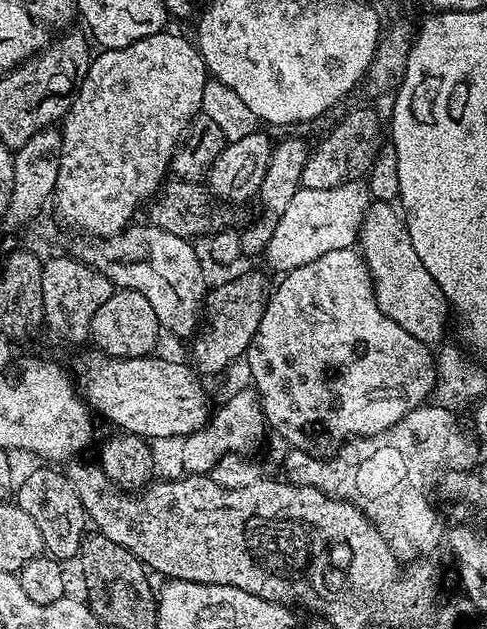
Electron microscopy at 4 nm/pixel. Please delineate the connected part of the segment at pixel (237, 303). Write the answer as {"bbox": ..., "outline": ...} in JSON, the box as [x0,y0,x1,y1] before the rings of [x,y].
{"bbox":[193,272,270,374],"outline":[[[248,272],[240,277],[237,282],[231,284],[230,290],[211,318],[208,328],[199,333],[199,336],[201,336],[194,346],[195,361],[193,360],[193,363],[199,373],[216,374],[226,369],[234,360],[238,359],[243,353],[245,355],[251,349],[251,346],[255,343],[256,335],[259,333],[261,321],[264,318],[264,309],[270,301],[270,290],[267,290],[267,288],[268,280],[260,272]]]}

